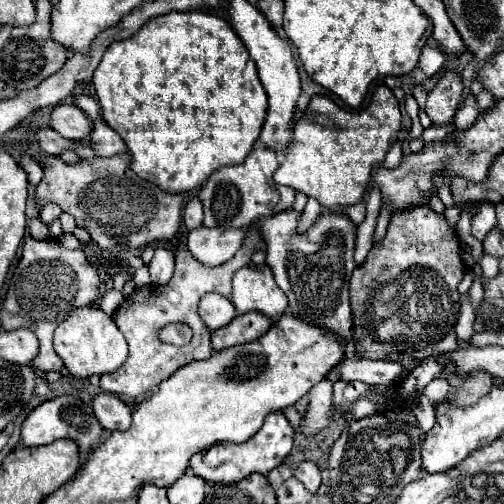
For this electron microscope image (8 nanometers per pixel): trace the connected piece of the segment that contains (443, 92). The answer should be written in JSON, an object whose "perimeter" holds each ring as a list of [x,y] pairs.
{"perimeter":[[[446,70],[436,86],[428,92],[426,114],[432,124],[452,122],[456,110],[464,104],[464,84],[456,70]]]}

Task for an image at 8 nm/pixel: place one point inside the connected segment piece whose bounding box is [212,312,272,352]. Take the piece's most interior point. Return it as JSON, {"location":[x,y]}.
{"location":[246,327]}

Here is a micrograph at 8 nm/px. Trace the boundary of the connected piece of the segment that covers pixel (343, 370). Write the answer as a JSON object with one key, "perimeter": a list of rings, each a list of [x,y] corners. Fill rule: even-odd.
{"perimeter":[[[348,358],[336,366],[344,382],[360,380],[370,386],[390,386],[406,374],[402,362],[392,360],[368,360],[368,358]]]}

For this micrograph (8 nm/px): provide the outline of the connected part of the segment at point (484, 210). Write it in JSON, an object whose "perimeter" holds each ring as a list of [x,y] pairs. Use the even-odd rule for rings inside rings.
{"perimeter":[[[482,204],[478,214],[472,218],[472,234],[478,240],[484,240],[484,236],[488,232],[492,232],[496,228],[496,210],[492,204]]]}

